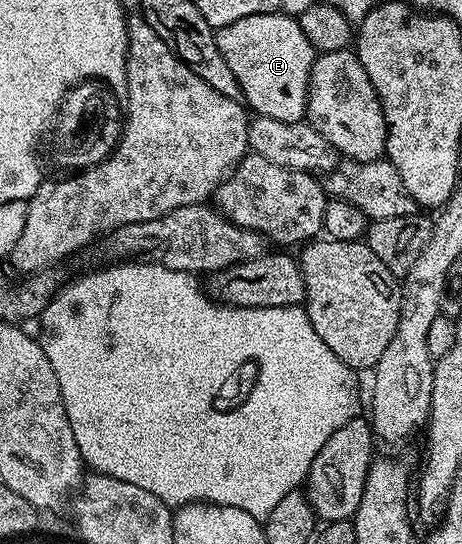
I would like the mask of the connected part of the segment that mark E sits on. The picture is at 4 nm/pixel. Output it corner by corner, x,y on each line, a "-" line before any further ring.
295,16
240,17
240,21
232,21
232,25
217,28
216,34
220,53
240,85
245,106
254,115
276,117
276,121
289,123
305,120
316,52
308,37
304,37
304,29
300,29

